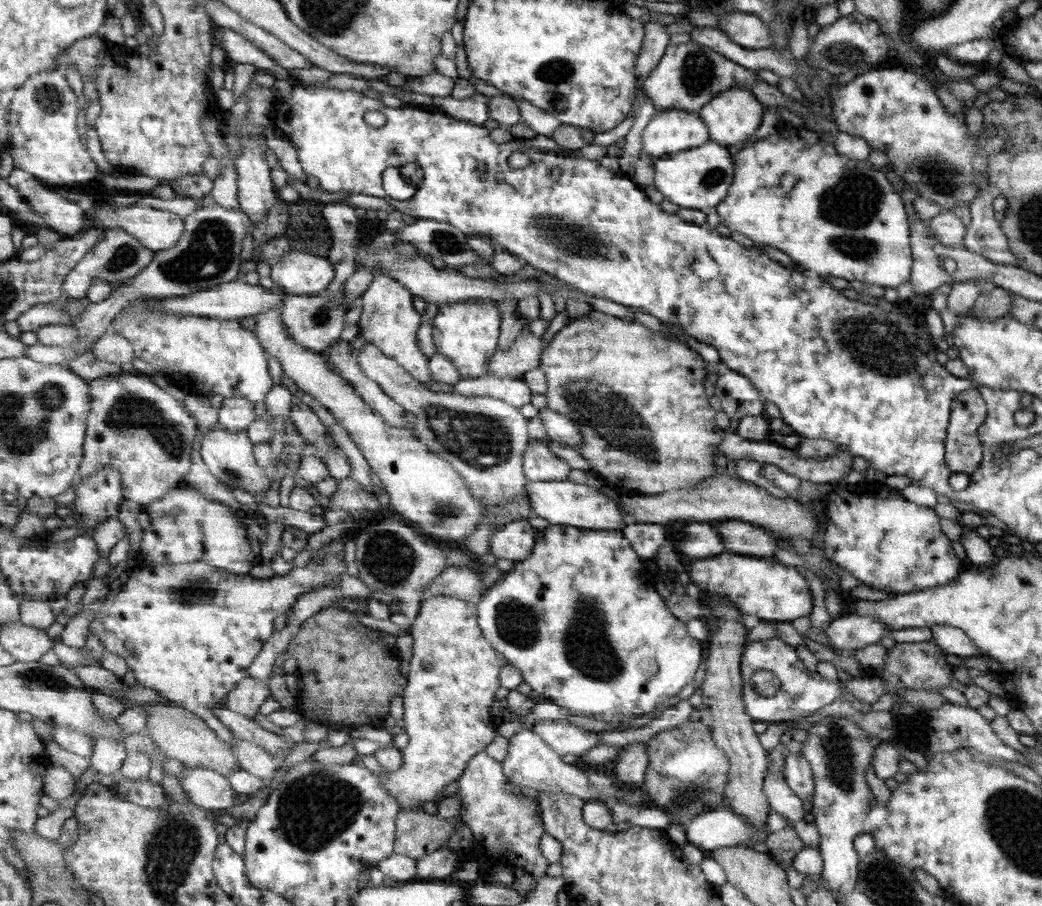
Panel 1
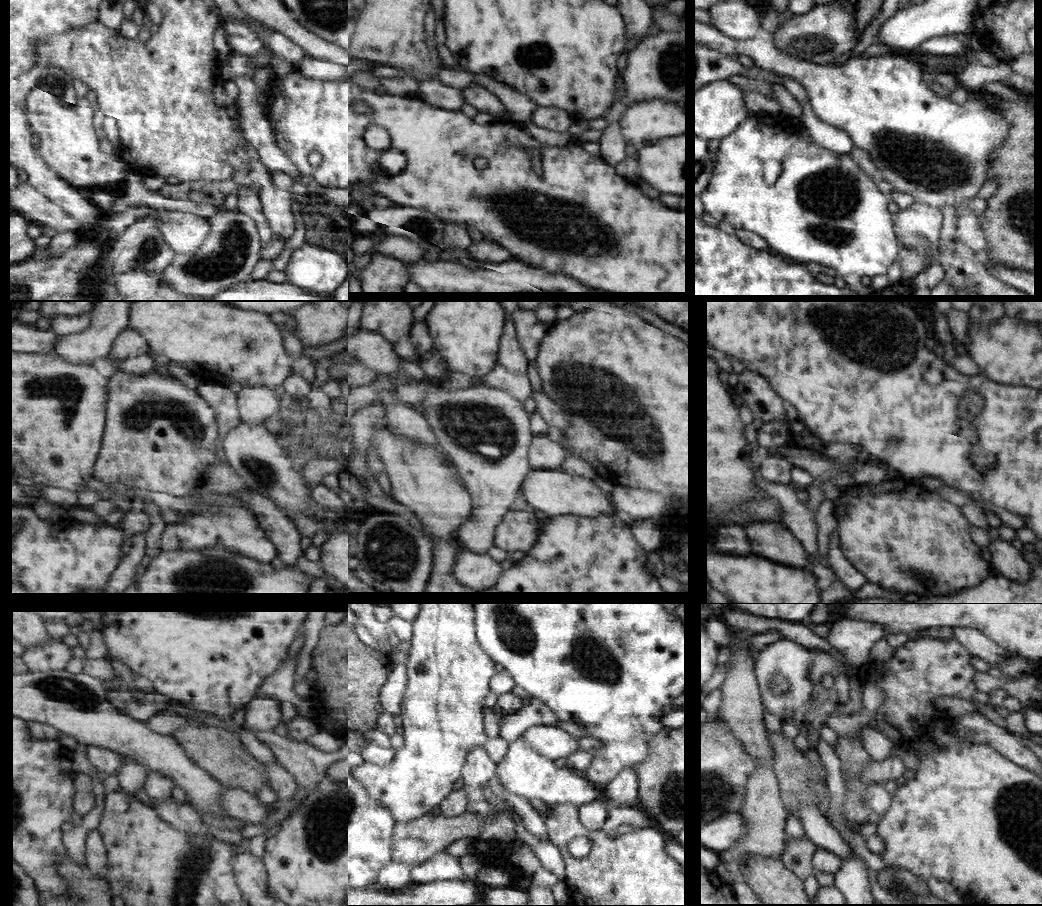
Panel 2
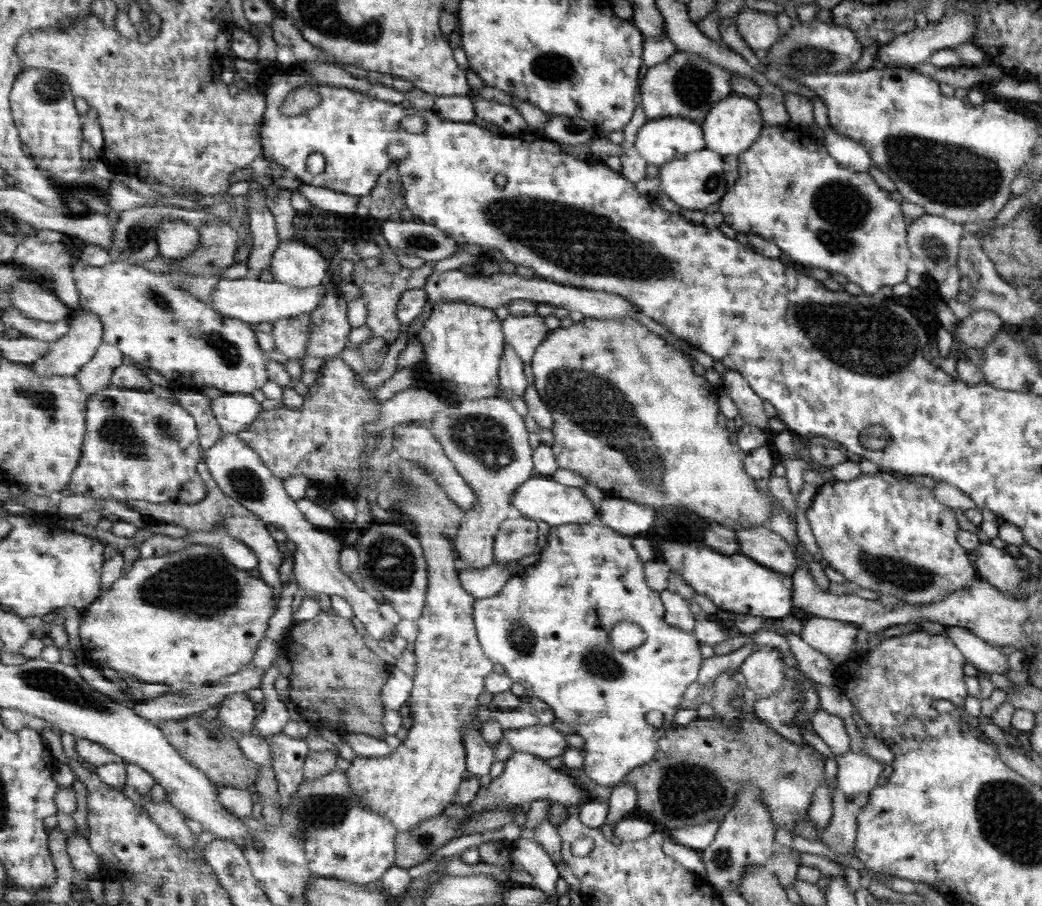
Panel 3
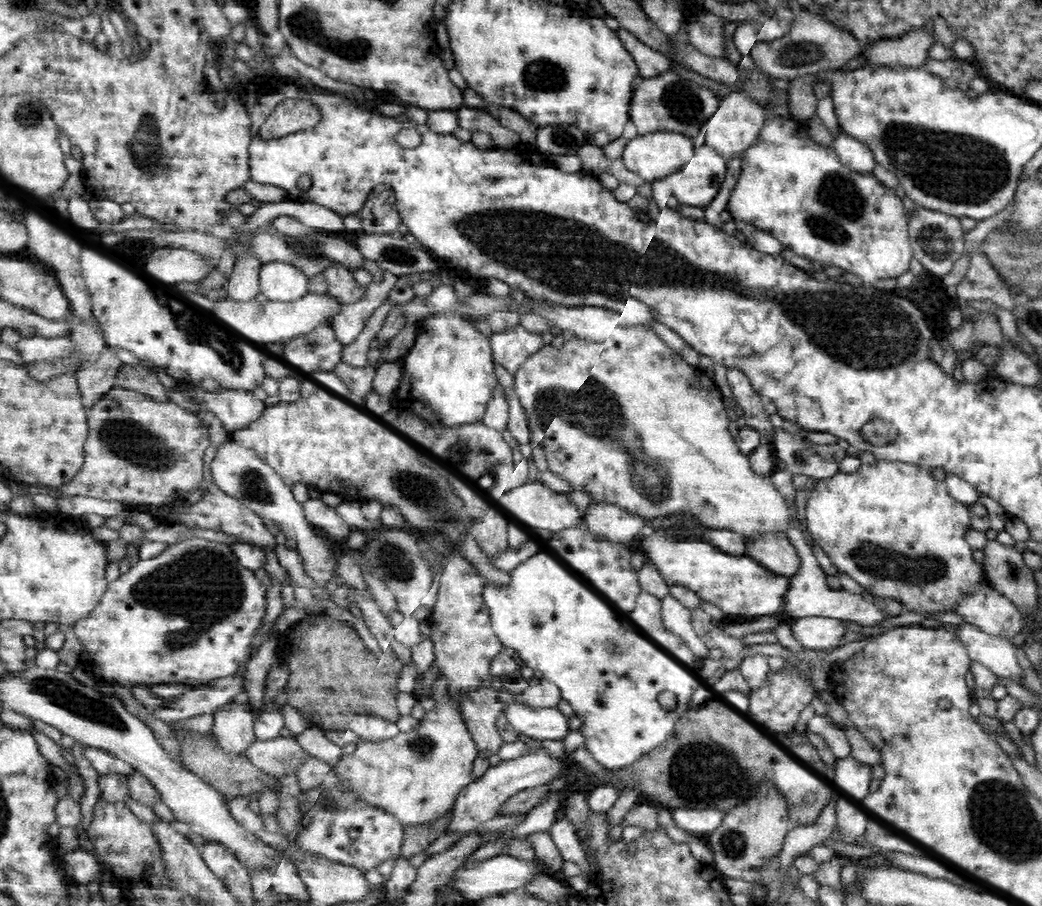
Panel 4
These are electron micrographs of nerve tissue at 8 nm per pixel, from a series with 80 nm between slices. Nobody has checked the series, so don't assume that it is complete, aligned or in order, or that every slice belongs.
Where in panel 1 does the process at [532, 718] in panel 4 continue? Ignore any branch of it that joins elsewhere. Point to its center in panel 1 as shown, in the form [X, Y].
[566, 740]

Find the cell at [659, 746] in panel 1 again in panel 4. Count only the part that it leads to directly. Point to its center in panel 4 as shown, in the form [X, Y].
[719, 754]

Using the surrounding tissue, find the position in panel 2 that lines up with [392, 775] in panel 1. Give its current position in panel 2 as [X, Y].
[389, 777]

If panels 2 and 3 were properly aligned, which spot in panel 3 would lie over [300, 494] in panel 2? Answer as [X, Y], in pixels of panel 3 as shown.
[280, 503]

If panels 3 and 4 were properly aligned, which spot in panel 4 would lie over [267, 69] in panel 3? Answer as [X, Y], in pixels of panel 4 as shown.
[254, 88]

